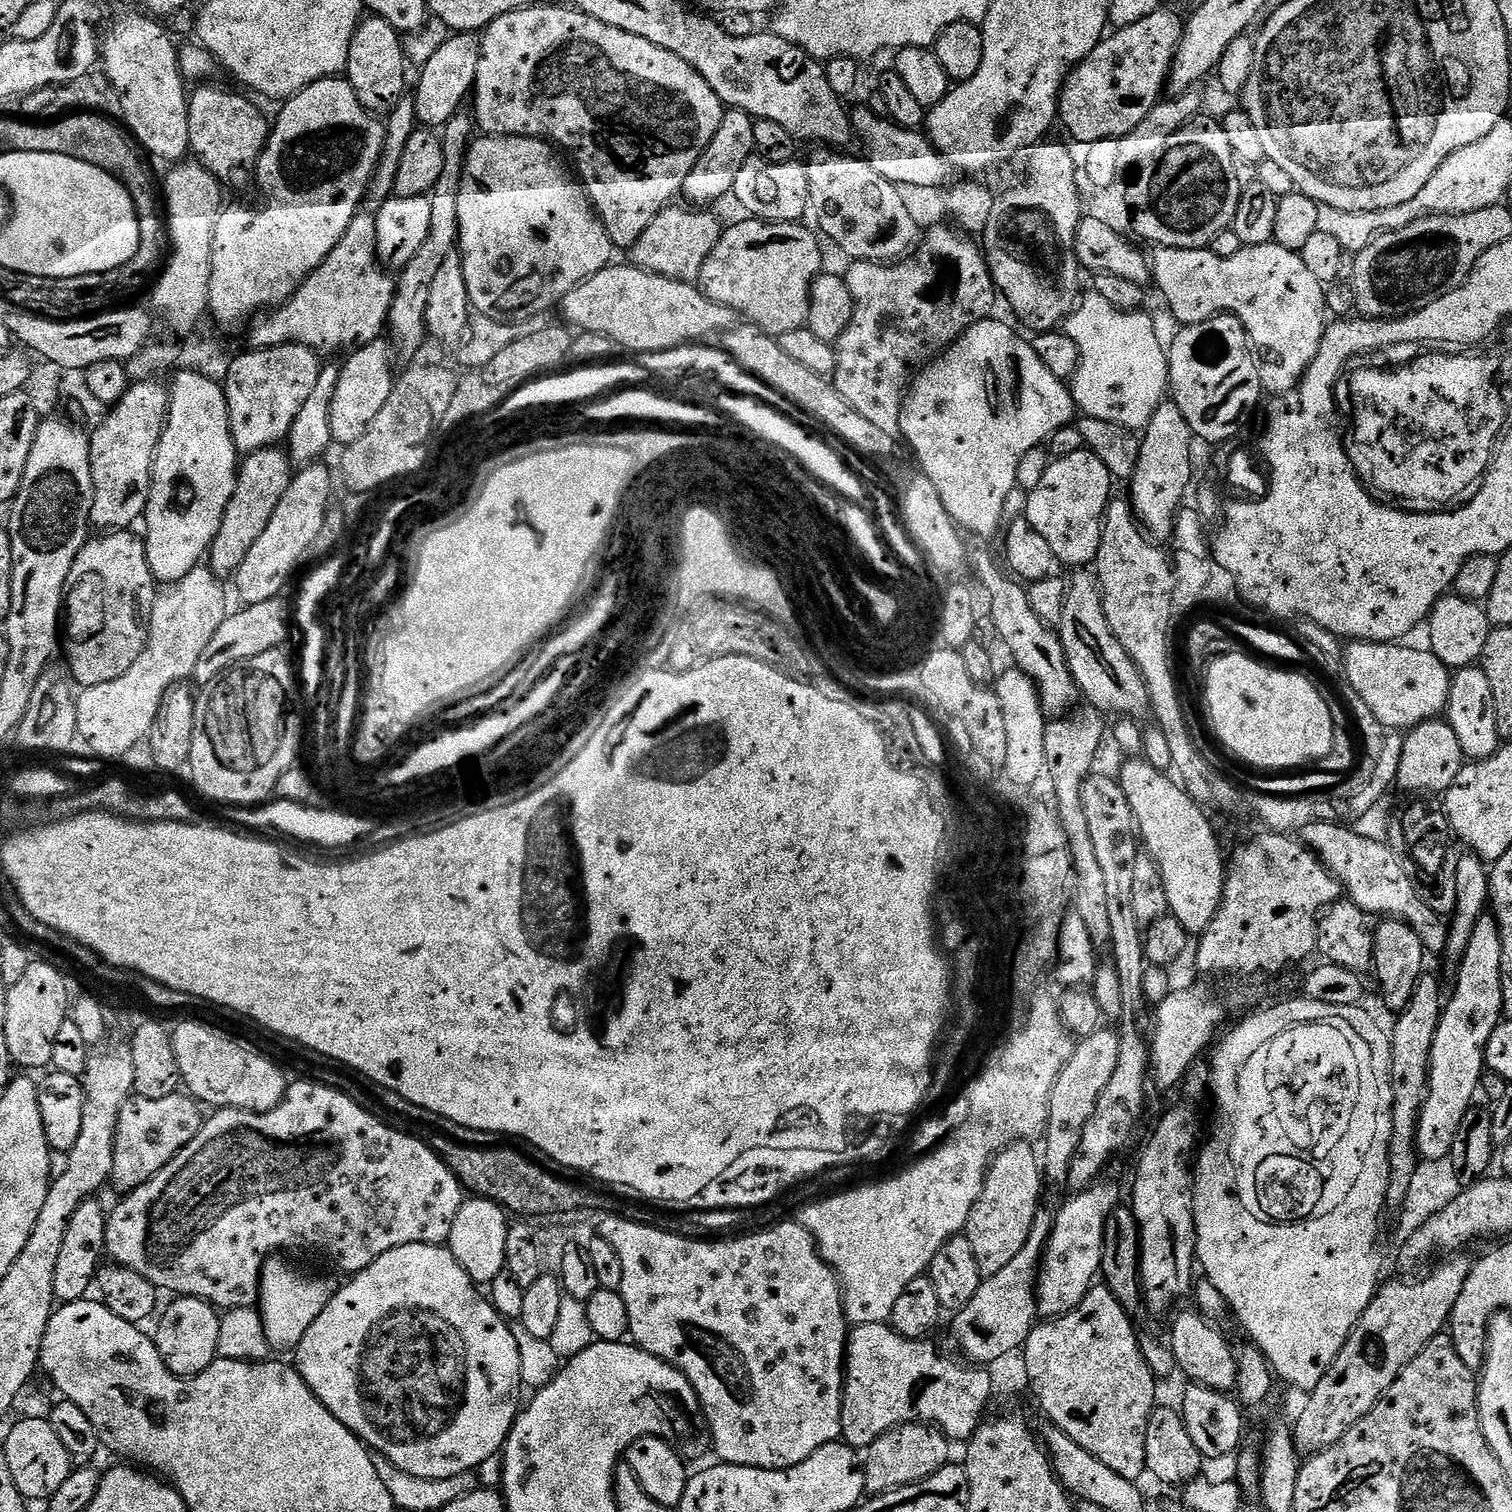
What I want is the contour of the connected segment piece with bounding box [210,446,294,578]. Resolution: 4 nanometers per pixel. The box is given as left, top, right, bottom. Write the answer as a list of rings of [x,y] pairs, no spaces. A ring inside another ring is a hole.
[[[283,447],[260,448],[243,457],[238,468],[234,494],[226,506],[226,514],[222,514],[222,526],[210,549],[212,573],[221,578],[235,577],[238,566],[242,566],[246,554],[250,554],[250,546],[258,542],[278,502],[282,502],[282,494],[286,494],[286,486],[290,486],[293,475],[294,465]]]

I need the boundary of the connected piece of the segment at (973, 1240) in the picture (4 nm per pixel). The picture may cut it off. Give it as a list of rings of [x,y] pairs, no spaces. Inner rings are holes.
[[[1028,1142],[1008,1144],[993,1157],[982,1194],[970,1210],[966,1235],[978,1261],[981,1277],[998,1274],[998,1270],[1006,1267],[1013,1258],[1018,1258],[1022,1246],[1026,1246],[1026,1238],[1030,1238],[1030,1226],[1034,1226],[1036,1211],[1042,1207],[1042,1164],[1037,1153],[1036,1156],[1032,1153],[1031,1146]]]

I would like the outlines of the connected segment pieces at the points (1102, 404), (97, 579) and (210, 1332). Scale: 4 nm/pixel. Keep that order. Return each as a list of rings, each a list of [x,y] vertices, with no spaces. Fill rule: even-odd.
[[[1095,290],[1079,297],[1062,330],[1078,346],[1080,361],[1070,381],[1077,409],[1085,417],[1143,430],[1154,418],[1154,410],[1170,392],[1166,344],[1156,333],[1156,324],[1144,310],[1124,312],[1106,302]]]
[[[112,530],[89,539],[68,575],[66,640],[70,676],[84,688],[122,678],[148,641],[148,624],[158,581],[148,565],[144,541],[128,530]]]
[[[182,1296],[173,1299],[168,1309],[159,1313],[155,1321],[154,1339],[162,1362],[175,1376],[197,1376],[202,1374],[220,1356],[218,1350],[218,1330],[221,1313],[211,1304],[193,1296]],[[160,1320],[160,1321],[159,1321]]]

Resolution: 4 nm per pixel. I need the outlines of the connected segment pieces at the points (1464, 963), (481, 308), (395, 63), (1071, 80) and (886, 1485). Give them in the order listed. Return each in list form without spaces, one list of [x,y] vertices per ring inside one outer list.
[[[1485,914],[1478,918],[1468,945],[1464,948],[1460,964],[1460,974],[1456,989],[1452,992],[1452,1001],[1443,1005],[1438,1030],[1434,1034],[1434,1046],[1430,1050],[1430,1070],[1428,1071],[1428,1097],[1420,1111],[1420,1121],[1416,1131],[1416,1150],[1421,1161],[1446,1159],[1451,1157],[1454,1138],[1464,1121],[1464,1115],[1473,1107],[1472,1100],[1482,1088],[1486,1075],[1484,1055],[1490,1042],[1490,1036],[1504,1016],[1504,995],[1502,994],[1502,934],[1496,918]]]
[[[484,134],[473,139],[468,146],[464,158],[464,173],[460,179],[460,189],[458,190],[458,222],[460,223],[458,251],[460,261],[464,263],[466,290],[472,299],[473,309],[479,315],[489,316],[492,320],[501,322],[519,322],[551,313],[551,308],[555,304],[557,307],[566,298],[566,294],[570,294],[570,290],[574,290],[579,284],[586,282],[594,274],[598,274],[613,263],[614,245],[600,217],[596,215],[596,209],[592,207],[592,201],[588,199],[588,193],[573,177],[572,181],[564,173],[564,168],[560,165],[560,160],[556,155],[558,155],[557,149],[549,141],[535,136],[490,136]]]
[[[369,15],[361,19],[350,42],[346,79],[358,94],[358,102],[362,102],[367,112],[387,114],[403,98],[406,94],[404,64],[406,65],[406,44],[396,27],[380,16]]]
[[[1168,6],[1160,7],[1157,12],[1133,24],[1115,29],[1116,33],[1105,35],[1100,45],[1089,56],[1069,71],[1060,89],[1058,120],[1064,128],[1080,143],[1086,146],[1099,140],[1121,140],[1130,130],[1134,130],[1161,103],[1166,92],[1168,73],[1172,70],[1172,60],[1180,45],[1186,20],[1182,15],[1171,12]]]
[[[903,1424],[900,1428],[892,1428],[879,1436],[863,1457],[865,1493],[892,1492],[896,1488],[905,1488],[908,1484],[930,1478],[953,1459],[951,1447],[953,1445],[948,1437],[935,1426]]]

